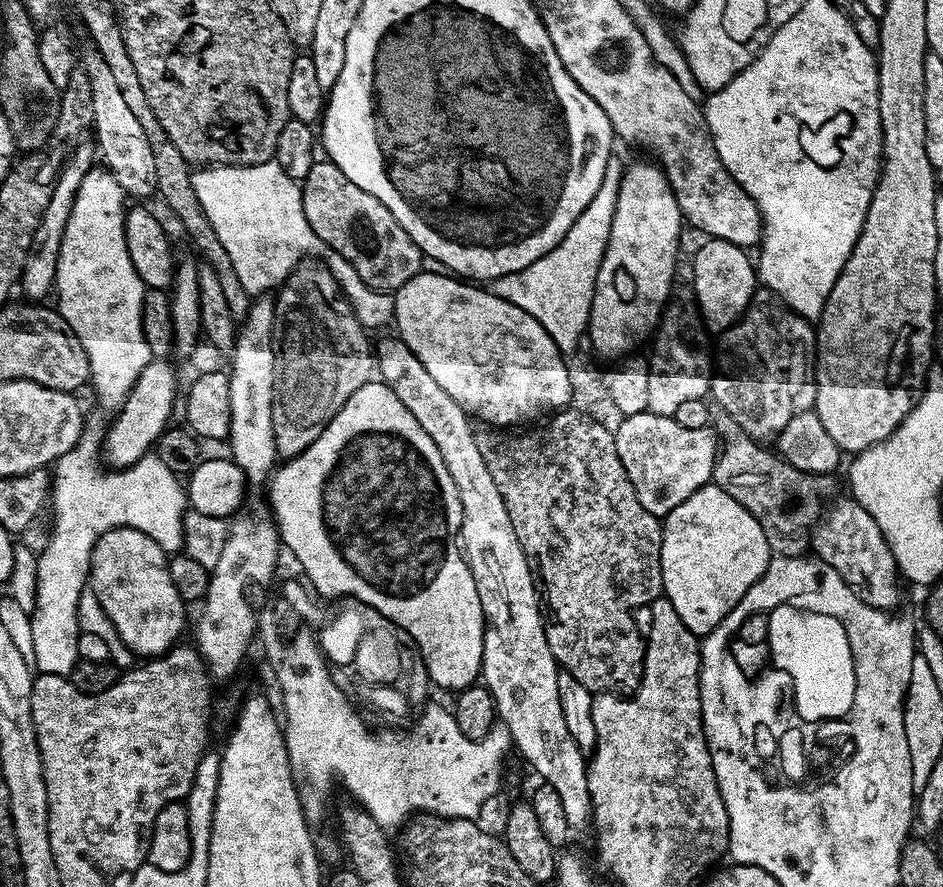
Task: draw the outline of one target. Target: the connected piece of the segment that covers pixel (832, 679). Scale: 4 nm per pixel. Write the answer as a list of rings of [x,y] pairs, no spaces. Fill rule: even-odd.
[[[780,608],[776,610],[776,614],[772,616],[770,622],[770,642],[772,642],[772,652],[776,662],[784,668],[786,676],[794,676],[796,682],[796,690],[798,690],[798,708],[802,712],[802,716],[806,718],[831,718],[831,720],[841,720],[842,712],[850,706],[852,700],[852,688],[854,688],[854,652],[852,652],[852,644],[848,640],[848,636],[844,636],[844,632],[840,628],[838,622],[826,618],[826,616],[814,616],[814,614],[802,614],[790,608]],[[804,624],[808,624],[808,628],[822,628],[822,650],[818,650],[818,634],[804,634]]]

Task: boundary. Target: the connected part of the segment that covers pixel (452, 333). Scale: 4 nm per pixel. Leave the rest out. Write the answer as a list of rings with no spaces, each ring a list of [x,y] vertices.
[[[421,270],[394,294],[396,324],[400,327],[399,339],[426,366],[426,371],[462,411],[469,417],[485,420],[485,425],[508,430],[512,424],[524,424],[543,412],[555,413],[571,401],[569,375],[564,365],[565,353],[546,334],[538,318],[530,318],[526,310],[498,298],[487,287],[475,283],[464,284],[463,279],[452,274]]]

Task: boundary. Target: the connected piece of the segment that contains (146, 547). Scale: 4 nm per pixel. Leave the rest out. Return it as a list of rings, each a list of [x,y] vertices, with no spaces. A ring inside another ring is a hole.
[[[115,528],[102,534],[102,538],[98,538],[92,551],[90,589],[97,596],[106,618],[115,626],[118,638],[136,658],[159,658],[165,652],[172,651],[179,641],[176,639],[184,630],[186,602],[178,594],[178,586],[174,586],[174,578],[170,578],[169,557],[164,556],[158,541],[156,536],[148,536],[136,528]]]

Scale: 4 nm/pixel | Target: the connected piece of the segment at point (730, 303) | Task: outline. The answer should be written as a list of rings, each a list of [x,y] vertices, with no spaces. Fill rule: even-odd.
[[[705,239],[697,250],[692,262],[693,299],[700,311],[701,321],[705,329],[715,334],[722,334],[738,321],[748,308],[754,297],[754,288],[758,286],[758,272],[748,258],[749,253],[724,239]]]

